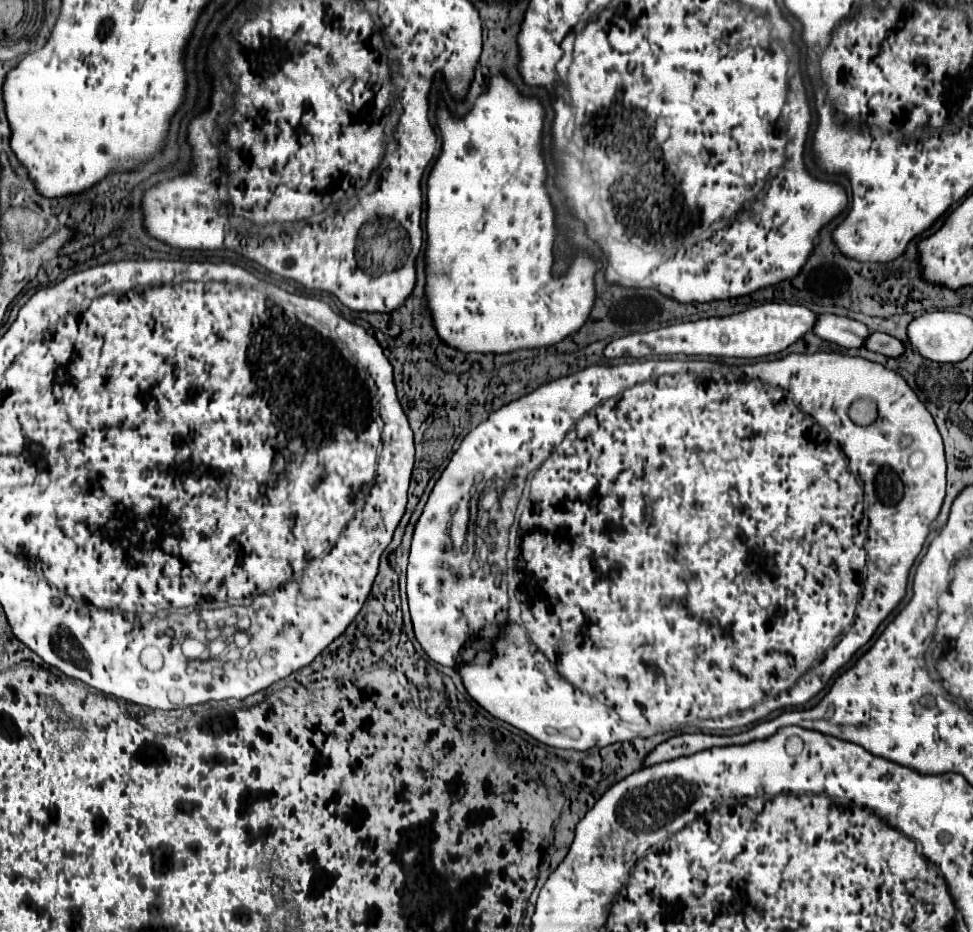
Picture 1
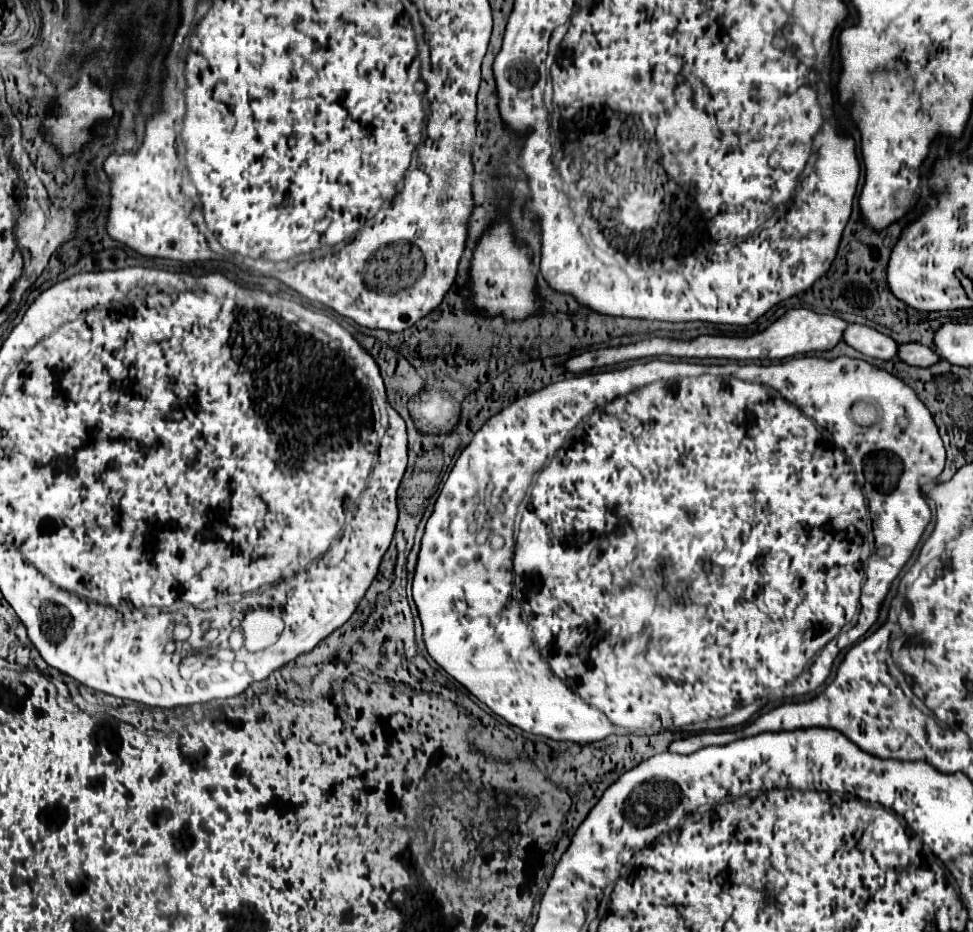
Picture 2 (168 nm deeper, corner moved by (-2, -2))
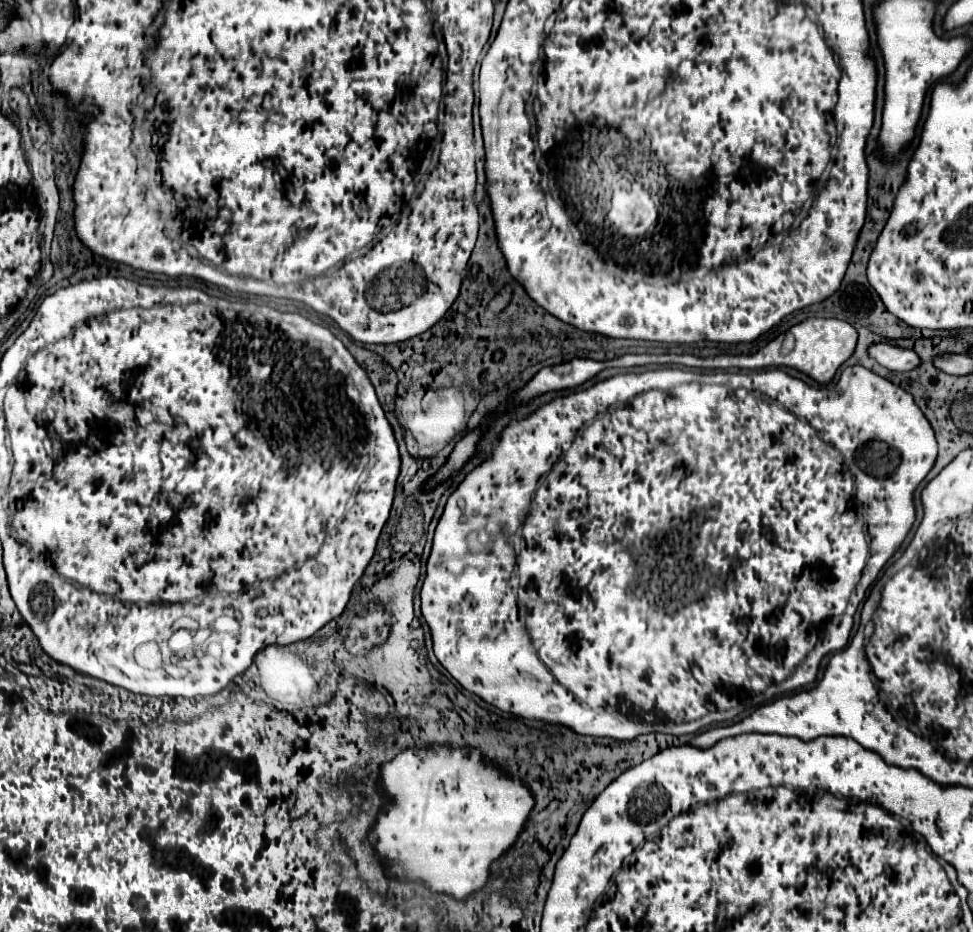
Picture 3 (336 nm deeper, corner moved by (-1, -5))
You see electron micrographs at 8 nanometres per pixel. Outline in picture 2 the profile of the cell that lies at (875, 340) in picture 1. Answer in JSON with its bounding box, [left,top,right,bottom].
[898,342,940,368]

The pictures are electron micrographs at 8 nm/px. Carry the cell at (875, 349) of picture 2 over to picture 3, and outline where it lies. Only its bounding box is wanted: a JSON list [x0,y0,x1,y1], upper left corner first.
[867,343,921,371]

